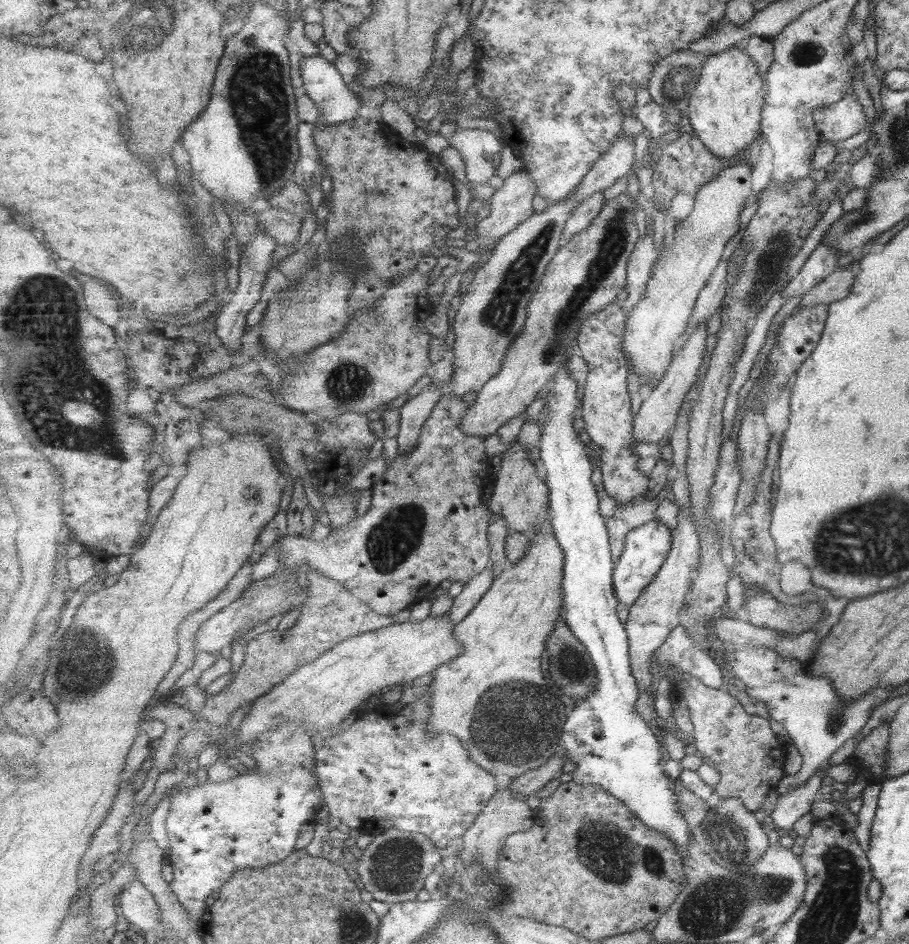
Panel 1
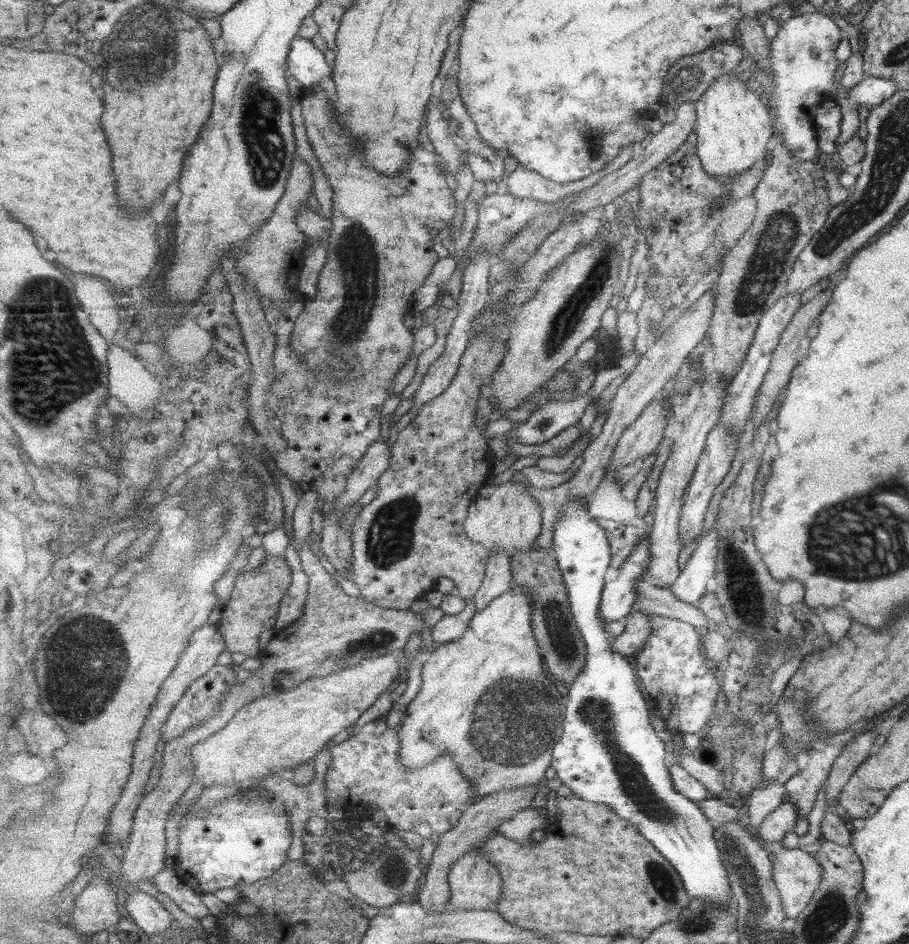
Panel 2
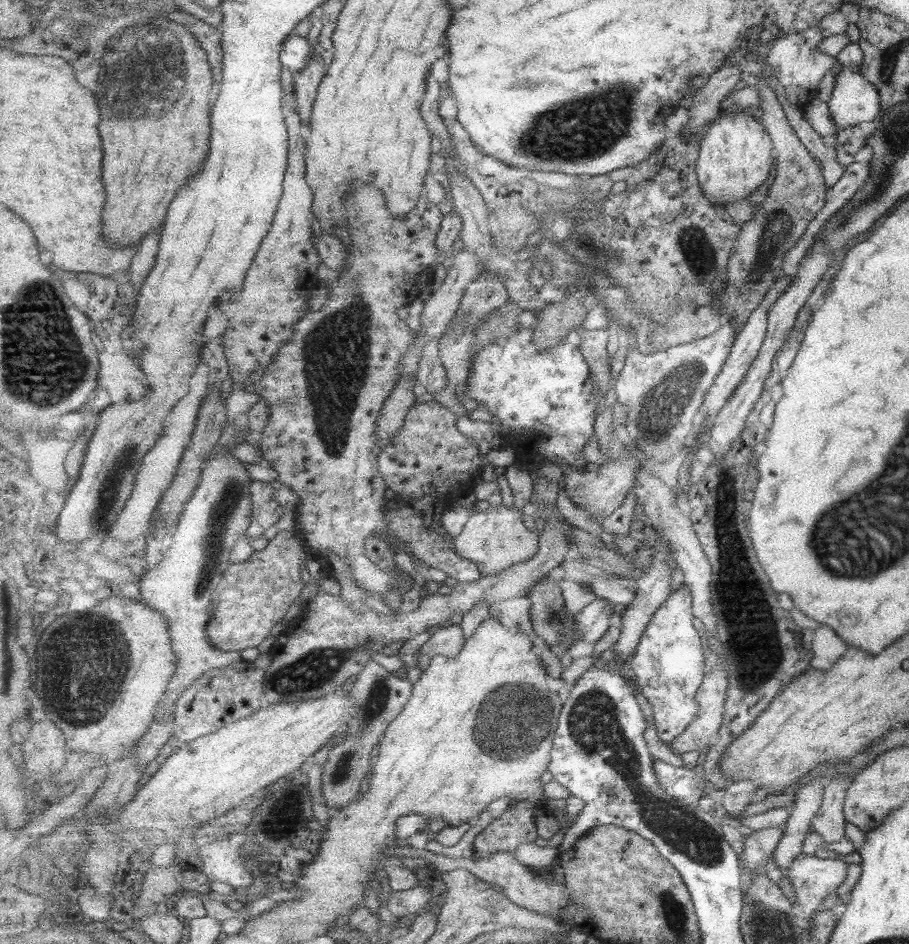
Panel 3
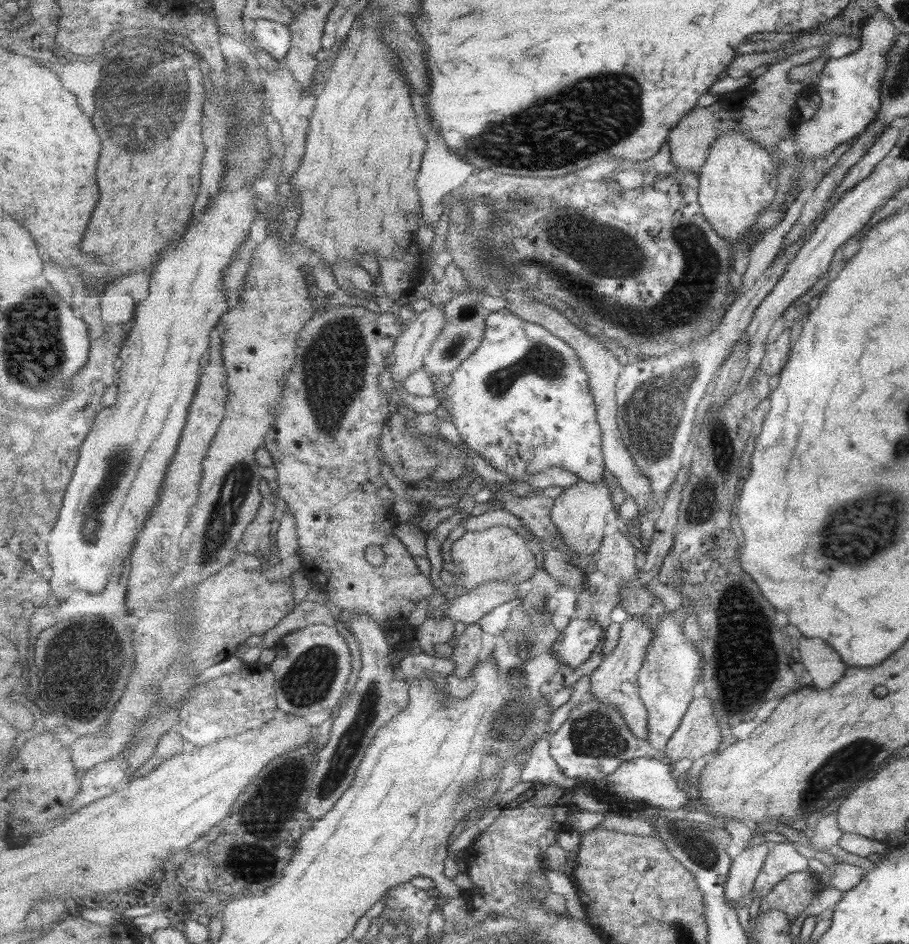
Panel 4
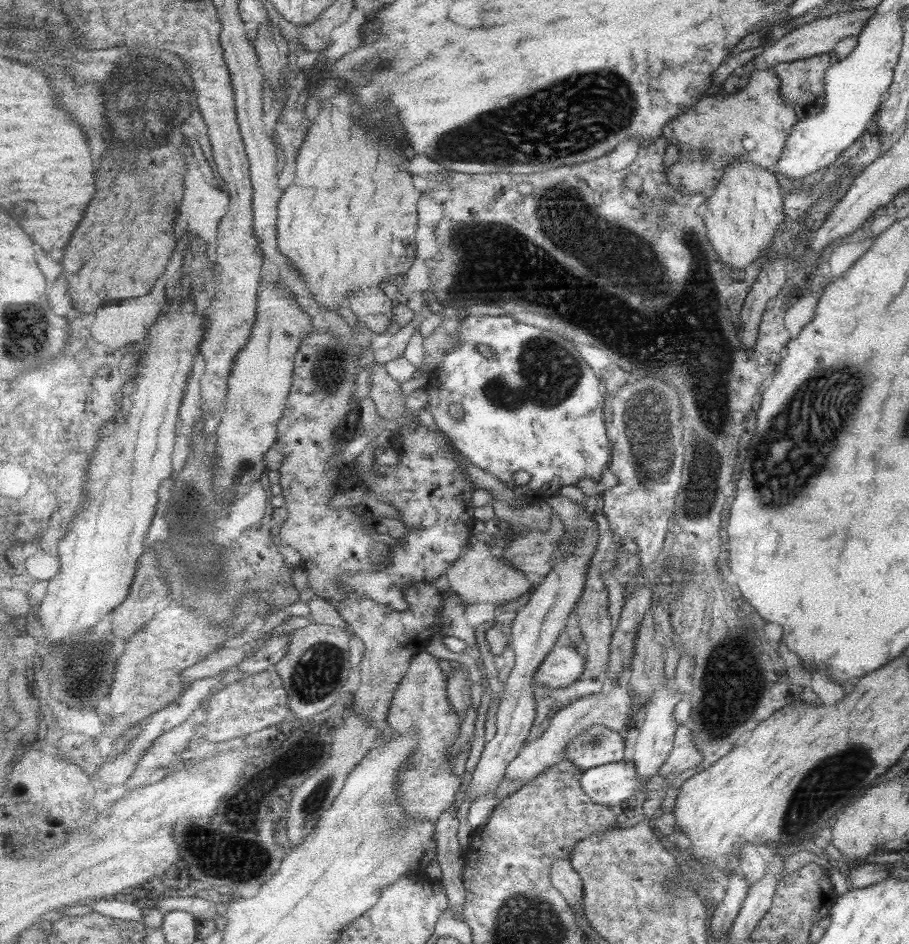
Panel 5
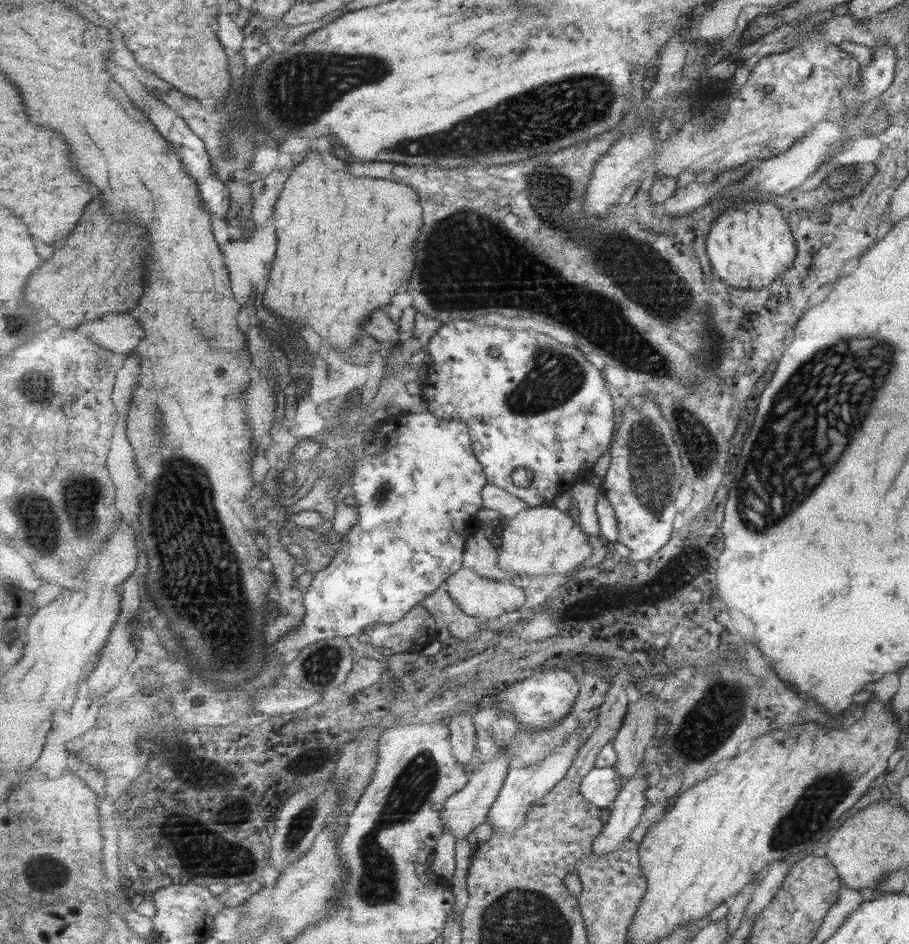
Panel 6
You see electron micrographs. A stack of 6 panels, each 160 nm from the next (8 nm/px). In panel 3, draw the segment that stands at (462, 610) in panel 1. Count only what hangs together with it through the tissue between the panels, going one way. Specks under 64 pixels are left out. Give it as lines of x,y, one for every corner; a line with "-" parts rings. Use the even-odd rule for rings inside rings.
461,623
442,625
430,641
416,652
414,658
421,655
429,655
431,658
437,655
457,658
465,646
466,639

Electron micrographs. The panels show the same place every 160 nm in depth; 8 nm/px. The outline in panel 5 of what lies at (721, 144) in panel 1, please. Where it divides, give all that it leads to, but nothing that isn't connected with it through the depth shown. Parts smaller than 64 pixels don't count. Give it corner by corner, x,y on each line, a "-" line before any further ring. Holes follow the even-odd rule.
736,160
733,164
726,166
723,180
714,188
712,195
708,194
710,203
707,204
708,213
705,220
708,237
725,264
733,267
733,270
744,269
763,256
764,250
767,250
767,246
773,242
775,232
783,224
784,195
781,193
781,186
774,172
750,160

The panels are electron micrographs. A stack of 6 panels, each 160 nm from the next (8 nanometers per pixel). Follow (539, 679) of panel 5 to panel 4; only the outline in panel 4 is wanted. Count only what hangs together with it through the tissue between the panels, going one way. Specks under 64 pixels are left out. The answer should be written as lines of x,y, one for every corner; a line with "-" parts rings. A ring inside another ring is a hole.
573,618
552,646
552,655
562,664
581,666
591,658
604,634
602,626
590,618

